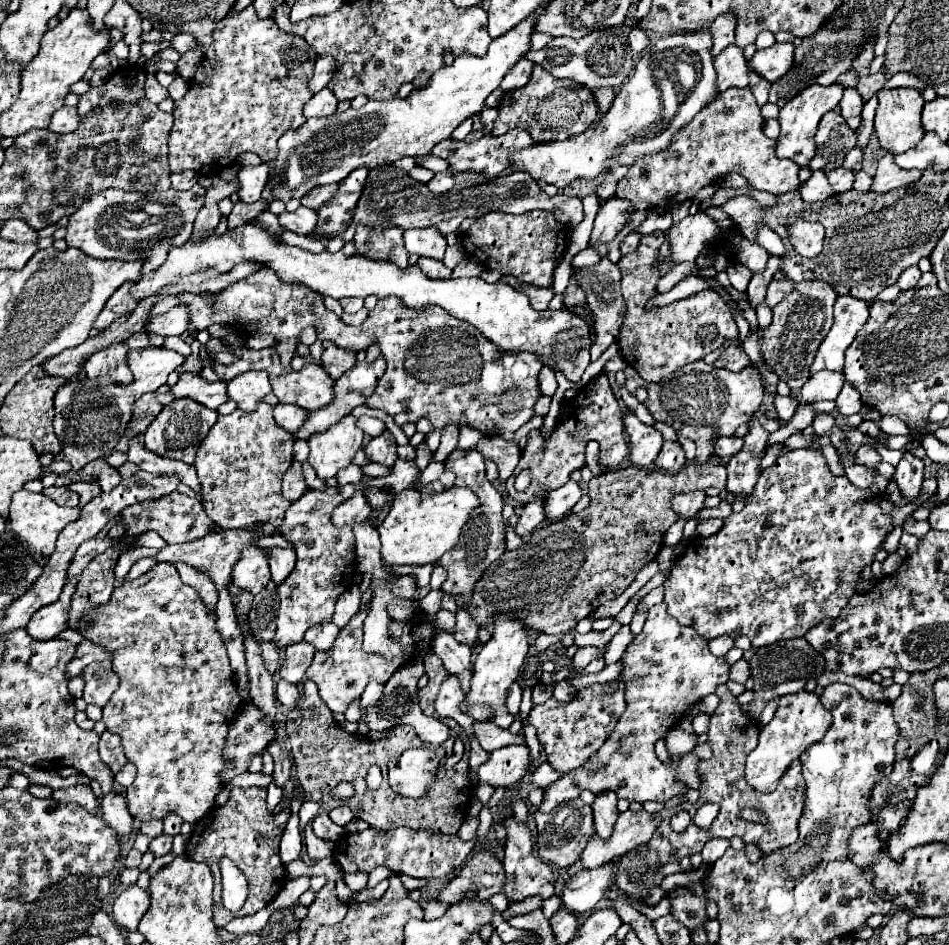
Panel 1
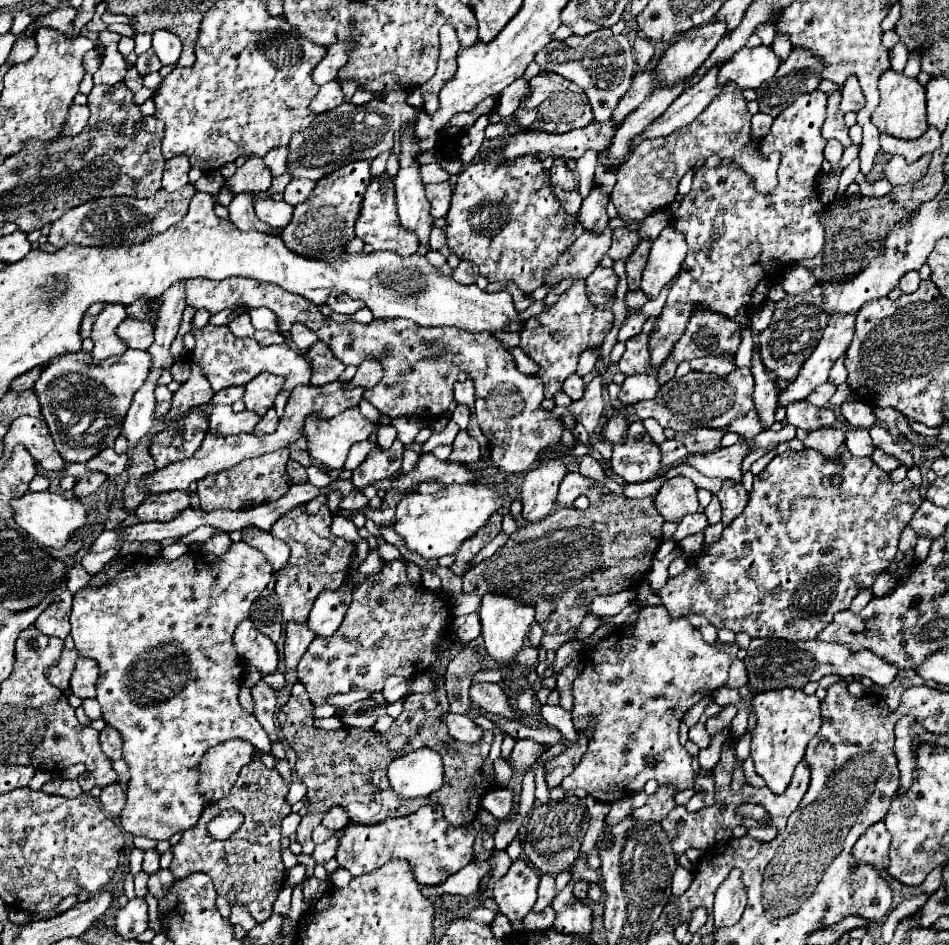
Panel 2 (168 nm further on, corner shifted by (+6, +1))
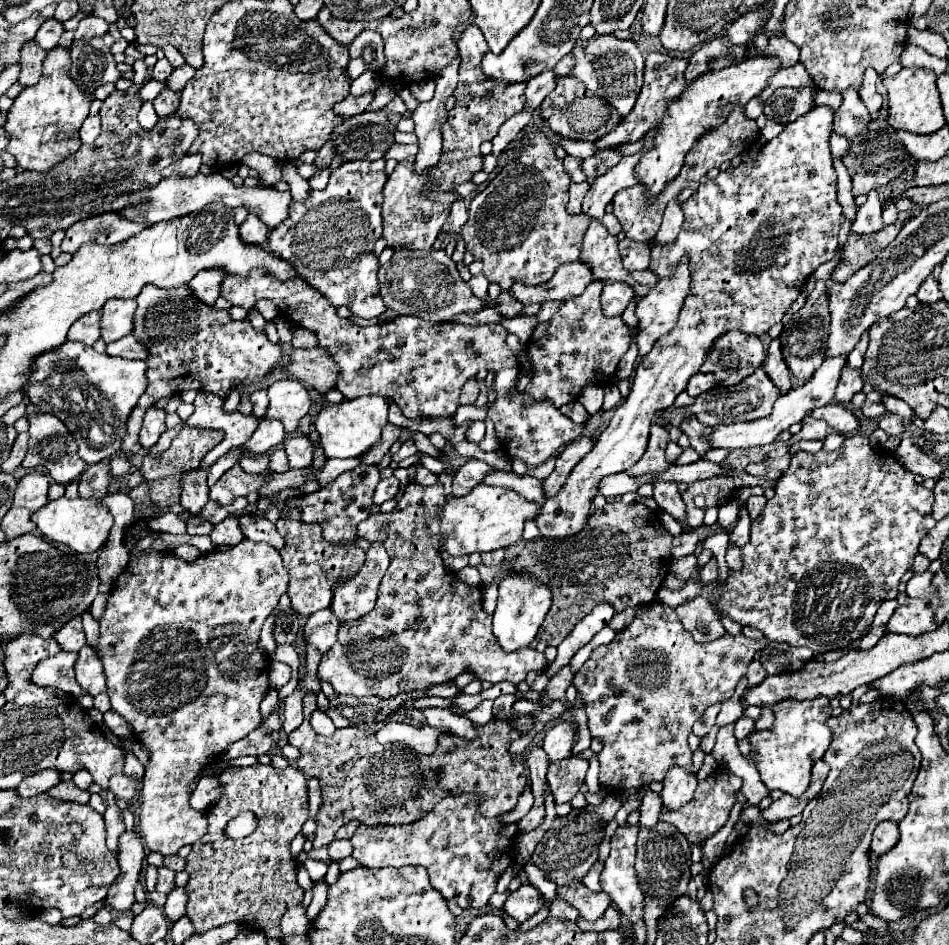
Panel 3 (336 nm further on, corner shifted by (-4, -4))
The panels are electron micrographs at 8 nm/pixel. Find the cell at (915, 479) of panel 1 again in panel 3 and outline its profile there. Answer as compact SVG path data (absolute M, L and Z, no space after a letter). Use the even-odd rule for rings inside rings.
M888 414L888 416L884 416L884 418L878 422L878 428L882 428L888 438L900 440L900 438L902 438L902 432L904 432L904 422L902 422L900 416Z

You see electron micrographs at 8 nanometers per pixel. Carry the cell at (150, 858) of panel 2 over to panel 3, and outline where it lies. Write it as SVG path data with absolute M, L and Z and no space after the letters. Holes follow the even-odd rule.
M160 866L160 868L158 868L158 882L156 882L156 890L168 894L168 892L174 888L174 874L176 874L176 872L172 872L170 868Z

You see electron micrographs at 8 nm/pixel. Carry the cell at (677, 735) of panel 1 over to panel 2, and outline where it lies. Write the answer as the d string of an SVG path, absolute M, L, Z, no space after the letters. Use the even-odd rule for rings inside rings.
M698 723L690 729L690 739L702 749L702 747L710 747L710 733L706 731L706 725L704 723Z

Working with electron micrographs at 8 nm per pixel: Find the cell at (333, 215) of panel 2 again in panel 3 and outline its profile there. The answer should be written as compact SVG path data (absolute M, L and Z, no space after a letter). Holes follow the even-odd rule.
M384 158L370 162L370 160L356 160L346 162L338 166L330 174L330 182L324 190L312 190L310 196L304 202L292 202L290 204L290 218L282 222L278 228L270 232L268 248L280 256L292 262L298 270L298 274L318 292L322 292L330 304L346 306L350 312L358 318L376 318L380 316L386 306L378 292L378 258L372 254L374 242L382 234L382 186L386 184L384 174Z

